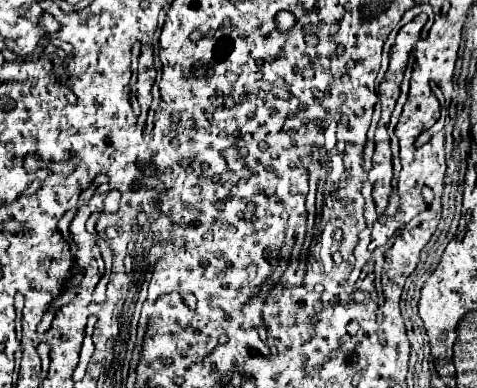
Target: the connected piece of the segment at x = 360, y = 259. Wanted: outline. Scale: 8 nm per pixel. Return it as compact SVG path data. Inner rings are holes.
M359 235L359 241L354 250L356 262L354 268L362 268L372 257L368 250L368 245L371 240L371 235Z

